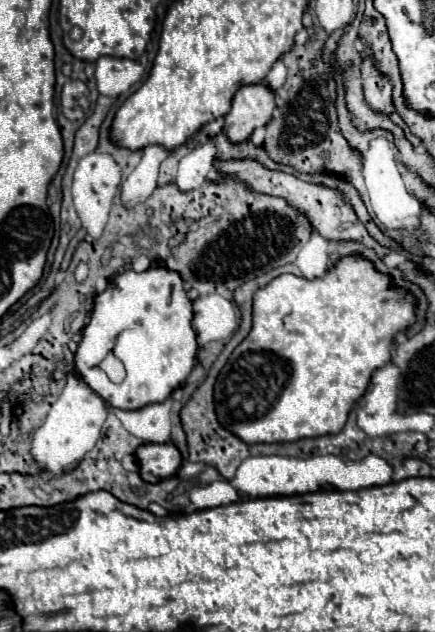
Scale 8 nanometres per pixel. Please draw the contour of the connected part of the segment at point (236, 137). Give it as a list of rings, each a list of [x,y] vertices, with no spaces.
[[[258,83],[240,87],[232,99],[232,109],[224,117],[224,133],[230,143],[250,139],[256,127],[264,127],[276,109],[274,93]]]

